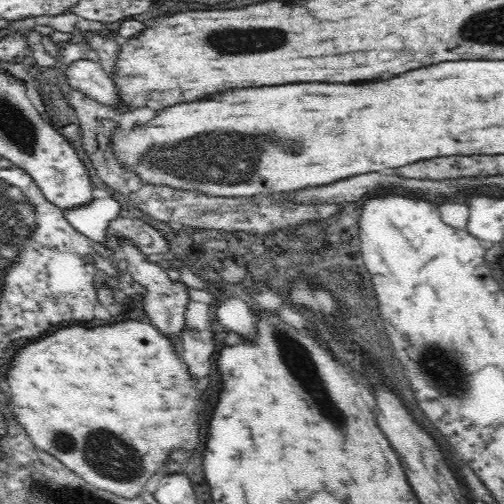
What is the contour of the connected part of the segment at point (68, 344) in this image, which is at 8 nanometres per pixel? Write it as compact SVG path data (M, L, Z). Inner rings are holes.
M116 318L116 322L100 322L100 326L54 326L52 330L48 330L48 334L42 334L40 338L32 338L32 342L28 342L28 346L24 346L16 354L8 370L8 386L12 386L8 394L10 406L16 420L20 420L25 434L28 434L28 440L34 442L39 449L42 448L52 454L82 480L96 488L118 494L122 498L134 498L136 494L140 494L140 490L144 490L144 486L150 484L148 478L156 474L160 466L166 464L168 456L174 450L190 450L198 444L198 424L196 424L200 416L198 408L204 406L204 400L200 396L202 392L198 388L202 384L204 383L196 382L196 378L192 378L188 366L178 356L176 346L160 330L156 330L156 326L152 326L152 321L144 322L144 318Z

